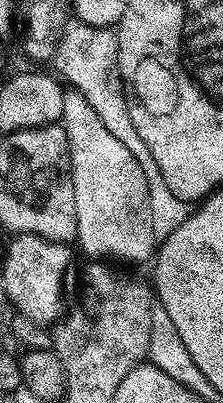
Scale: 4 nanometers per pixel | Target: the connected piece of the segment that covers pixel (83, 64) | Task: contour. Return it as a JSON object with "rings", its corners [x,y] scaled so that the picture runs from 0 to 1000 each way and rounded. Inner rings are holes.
{"rings":[[[341,57],[327,65],[323,82],[359,92],[359,104],[314,114],[274,136],[269,151],[287,164],[274,166],[265,189],[291,203],[314,201],[305,206],[381,241],[404,263],[422,266],[426,278],[457,295],[462,313],[601,385],[605,395],[619,395],[619,407],[655,434],[655,462],[668,464],[668,509],[691,583],[709,593],[744,591],[780,573],[798,573],[816,553],[834,553],[865,511],[839,499],[798,494],[798,484],[780,484],[780,474],[744,464],[726,444],[726,424],[709,424],[709,404],[691,404],[691,385],[673,385],[673,372],[655,367],[655,355],[637,355],[637,342],[583,295],[574,238],[556,233],[538,171],[516,161],[529,146],[516,79],[498,69],[444,72],[417,62]]]}

